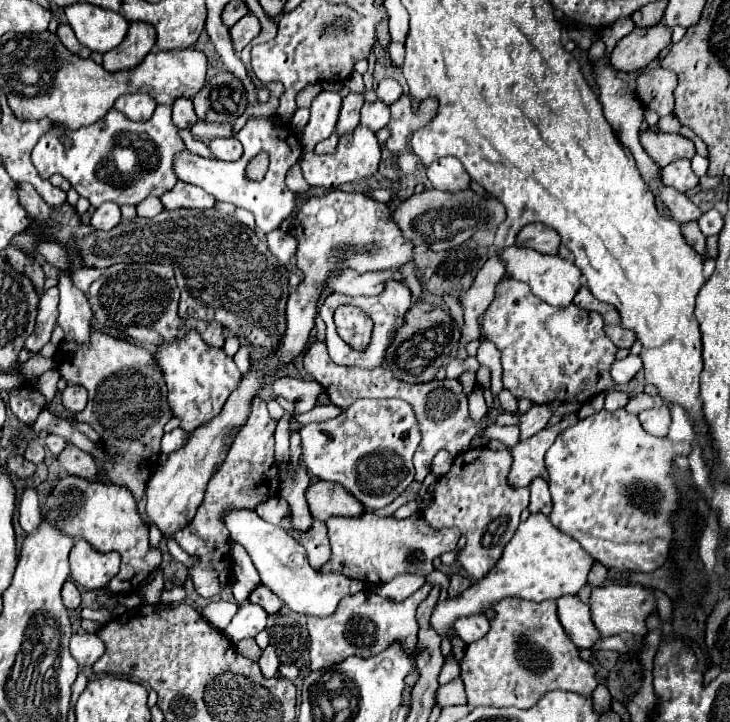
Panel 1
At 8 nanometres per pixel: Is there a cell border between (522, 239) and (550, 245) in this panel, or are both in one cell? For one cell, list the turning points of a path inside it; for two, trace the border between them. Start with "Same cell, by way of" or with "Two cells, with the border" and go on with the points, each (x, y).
Same cell, by way of (545, 246)

